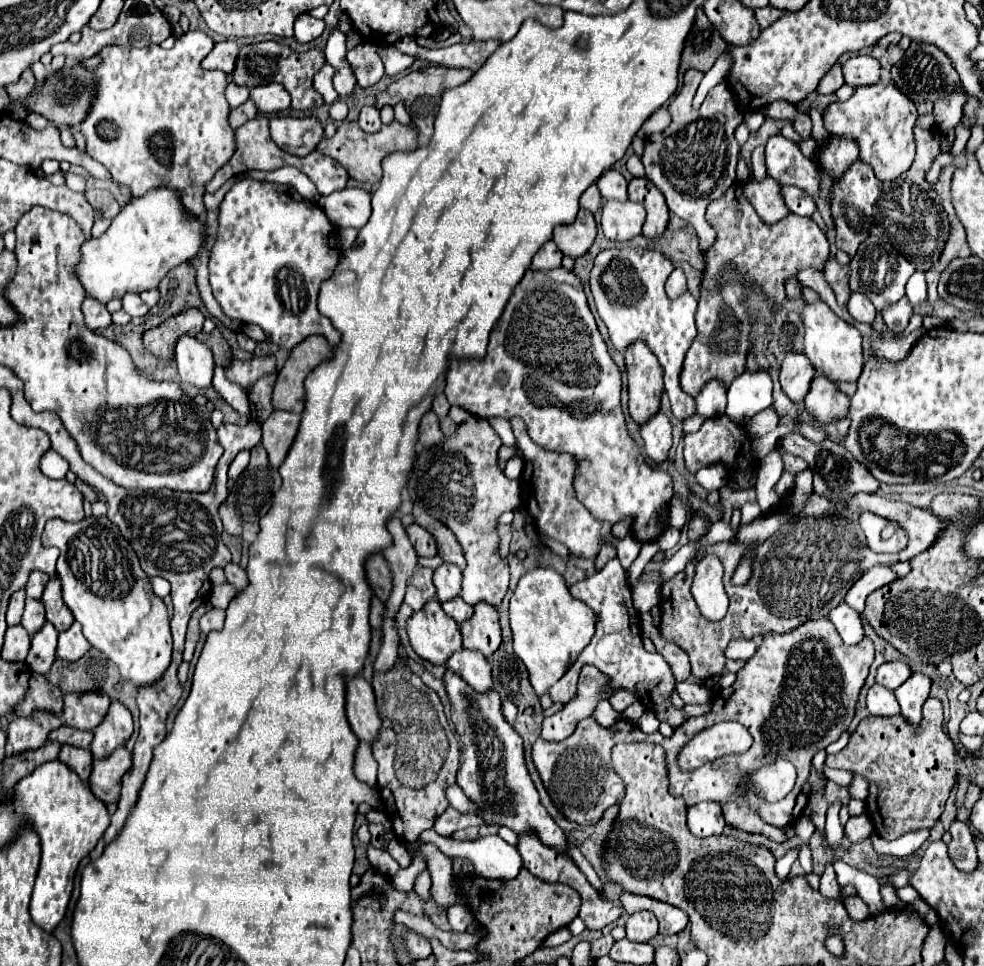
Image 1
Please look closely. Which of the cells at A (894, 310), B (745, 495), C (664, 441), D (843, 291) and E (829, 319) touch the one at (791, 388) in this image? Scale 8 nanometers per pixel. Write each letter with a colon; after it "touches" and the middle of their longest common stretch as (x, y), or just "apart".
A: apart
B: apart
C: apart
D: apart
E: touches (810, 363)

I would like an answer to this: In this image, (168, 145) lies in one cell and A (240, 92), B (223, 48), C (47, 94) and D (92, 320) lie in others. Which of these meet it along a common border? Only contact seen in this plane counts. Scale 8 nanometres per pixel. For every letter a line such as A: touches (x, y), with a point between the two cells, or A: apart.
A: touches (226, 96)
B: touches (212, 69)
C: touches (91, 98)
D: apart

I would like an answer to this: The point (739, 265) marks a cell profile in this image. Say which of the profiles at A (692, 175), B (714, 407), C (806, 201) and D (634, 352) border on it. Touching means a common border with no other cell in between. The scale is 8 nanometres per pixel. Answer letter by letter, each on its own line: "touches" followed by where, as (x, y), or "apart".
A: touches (709, 223)
B: touches (709, 379)
C: touches (800, 215)
D: apart

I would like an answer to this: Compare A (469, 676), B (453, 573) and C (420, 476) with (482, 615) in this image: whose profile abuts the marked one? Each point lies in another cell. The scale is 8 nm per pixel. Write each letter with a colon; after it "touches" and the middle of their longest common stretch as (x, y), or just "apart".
A: touches (476, 651)
B: apart
C: touches (486, 603)

